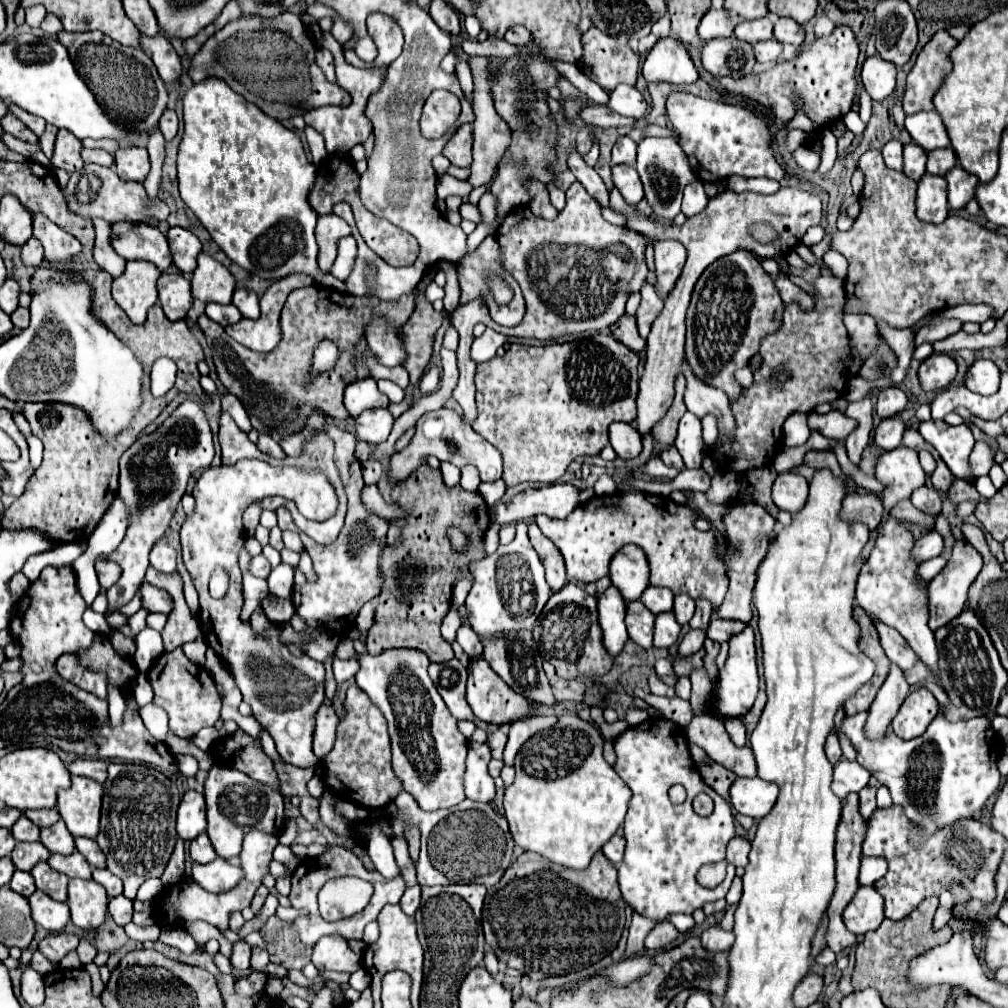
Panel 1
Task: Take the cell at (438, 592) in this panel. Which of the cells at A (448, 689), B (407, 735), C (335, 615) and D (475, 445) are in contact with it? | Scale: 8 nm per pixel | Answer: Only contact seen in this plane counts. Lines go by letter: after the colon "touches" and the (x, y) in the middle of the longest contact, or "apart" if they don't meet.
A: touches (441, 661)
B: touches (402, 647)
C: touches (381, 572)
D: touches (409, 475)

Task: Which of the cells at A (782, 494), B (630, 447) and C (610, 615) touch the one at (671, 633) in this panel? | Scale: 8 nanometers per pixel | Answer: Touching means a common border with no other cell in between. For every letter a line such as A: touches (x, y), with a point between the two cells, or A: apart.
A: apart
B: apart
C: apart

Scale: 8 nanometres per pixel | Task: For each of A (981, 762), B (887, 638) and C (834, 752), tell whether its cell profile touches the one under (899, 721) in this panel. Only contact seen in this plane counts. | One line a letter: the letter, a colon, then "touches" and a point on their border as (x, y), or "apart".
A: touches (925, 729)
B: apart
C: apart

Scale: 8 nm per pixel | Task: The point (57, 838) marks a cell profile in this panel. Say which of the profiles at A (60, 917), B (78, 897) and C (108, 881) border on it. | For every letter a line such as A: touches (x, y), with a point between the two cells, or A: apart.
A: apart
B: apart
C: apart

